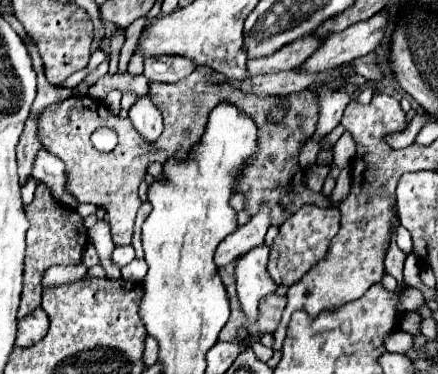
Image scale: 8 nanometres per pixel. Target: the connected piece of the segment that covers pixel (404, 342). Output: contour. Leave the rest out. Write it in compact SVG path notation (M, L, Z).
M392 331L392 335L388 335L388 339L384 339L386 351L390 353L408 353L412 349L412 335L404 333L404 331Z

